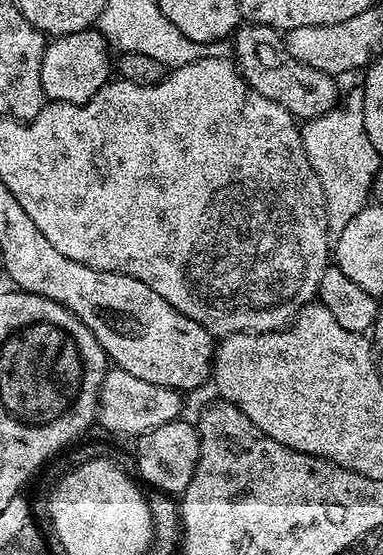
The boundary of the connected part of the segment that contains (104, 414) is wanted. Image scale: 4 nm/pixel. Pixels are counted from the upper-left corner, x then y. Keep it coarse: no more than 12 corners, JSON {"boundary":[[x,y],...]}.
{"boundary":[[105,371],[96,421],[140,436],[182,417],[182,391]]}

